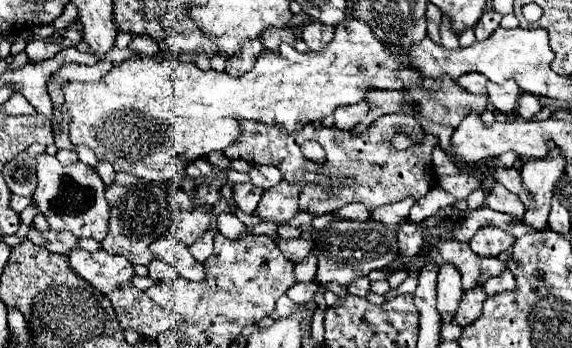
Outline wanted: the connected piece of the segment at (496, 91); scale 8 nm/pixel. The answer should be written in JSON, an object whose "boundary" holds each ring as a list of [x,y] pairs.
{"boundary":[[[510,79],[504,81],[504,83],[492,83],[492,81],[488,81],[486,89],[488,89],[488,97],[490,97],[492,105],[498,111],[502,111],[506,115],[514,113],[516,103],[518,103],[518,99],[522,95],[522,91],[518,89],[516,81],[510,81]]]}

